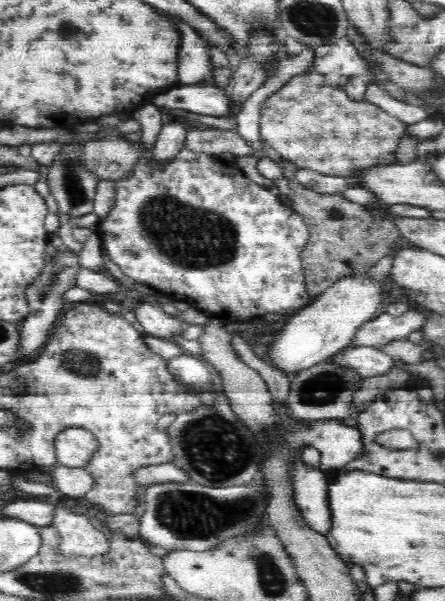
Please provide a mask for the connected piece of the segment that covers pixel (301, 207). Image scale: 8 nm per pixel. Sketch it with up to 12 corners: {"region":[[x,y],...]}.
{"region":[[272,179],[308,225],[301,261],[315,298],[401,237],[338,193]]}

